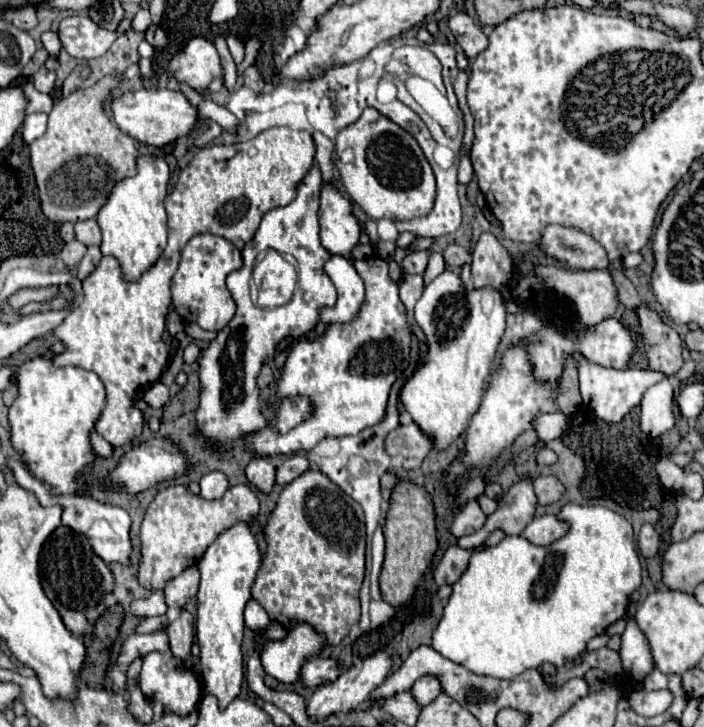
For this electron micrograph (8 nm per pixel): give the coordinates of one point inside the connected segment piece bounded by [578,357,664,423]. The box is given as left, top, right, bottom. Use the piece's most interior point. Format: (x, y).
(611, 395)

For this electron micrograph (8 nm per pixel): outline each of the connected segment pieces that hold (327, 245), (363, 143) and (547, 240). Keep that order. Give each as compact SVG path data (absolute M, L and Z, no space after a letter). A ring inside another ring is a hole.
M330 183L322 185L318 219L320 241L324 249L332 255L350 257L350 251L358 243L362 231L356 217L352 215L350 201Z
M366 107L358 121L340 129L335 148L335 165L338 167L340 183L344 185L348 197L370 219L408 221L424 217L432 211L436 199L436 181L430 163L426 161L418 141L380 111ZM345 150L352 151L352 163L337 159Z
M548 225L542 237L542 251L554 255L558 261L566 261L572 269L608 267L604 249L592 237L576 233L576 229L564 229L562 225Z

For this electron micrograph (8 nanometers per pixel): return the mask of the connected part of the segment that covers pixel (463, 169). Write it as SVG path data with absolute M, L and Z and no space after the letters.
M462 153L460 155L460 167L458 167L458 181L462 183L462 185L468 185L470 183L470 179L472 179L472 163L470 163L470 159Z

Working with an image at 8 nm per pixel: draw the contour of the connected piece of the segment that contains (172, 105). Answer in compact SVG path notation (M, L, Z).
M166 87L160 89L136 89L136 91L124 91L120 97L112 99L112 119L118 125L120 131L126 135L138 139L144 145L162 147L166 143L176 141L178 137L190 133L196 123L196 111L186 101L186 97L180 91L170 91Z

